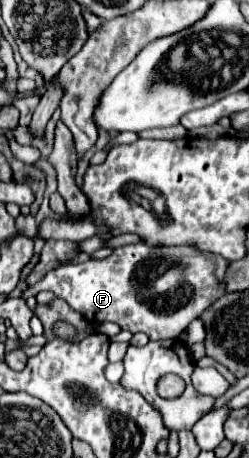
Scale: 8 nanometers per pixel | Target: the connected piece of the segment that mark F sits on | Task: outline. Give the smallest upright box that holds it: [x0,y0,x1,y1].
[22,243,230,339]

